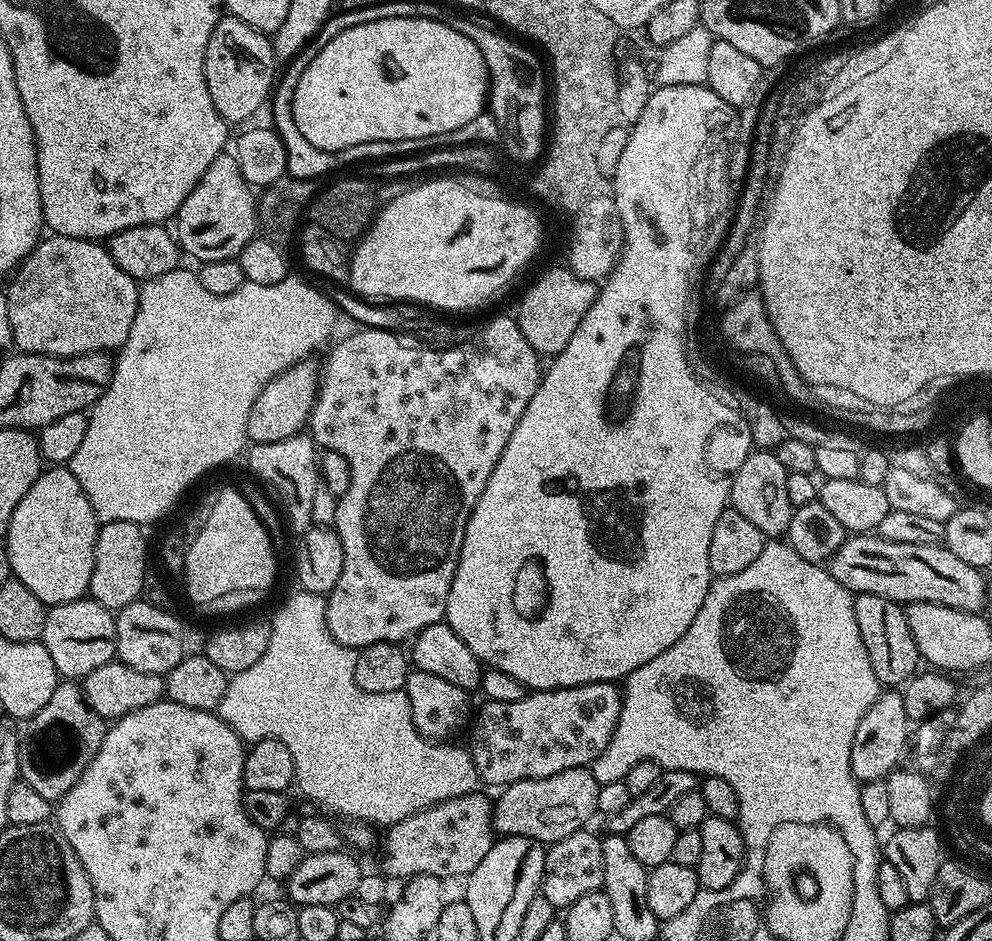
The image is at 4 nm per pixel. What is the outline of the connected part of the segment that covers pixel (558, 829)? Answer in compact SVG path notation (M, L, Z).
M587 767L562 770L558 774L550 774L546 778L526 778L507 785L500 797L495 797L492 806L492 826L501 837L525 836L531 840L539 840L545 846L557 844L562 838L581 831L591 816L597 815L598 790L600 783Z

